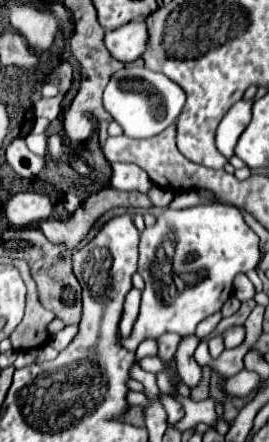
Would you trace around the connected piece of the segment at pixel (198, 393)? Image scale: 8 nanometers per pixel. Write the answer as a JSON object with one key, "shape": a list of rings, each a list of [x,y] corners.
{"shape":[[[203,367],[203,377],[201,377],[199,385],[191,389],[191,399],[201,401],[201,399],[209,397],[209,371],[211,371],[209,367]]]}

